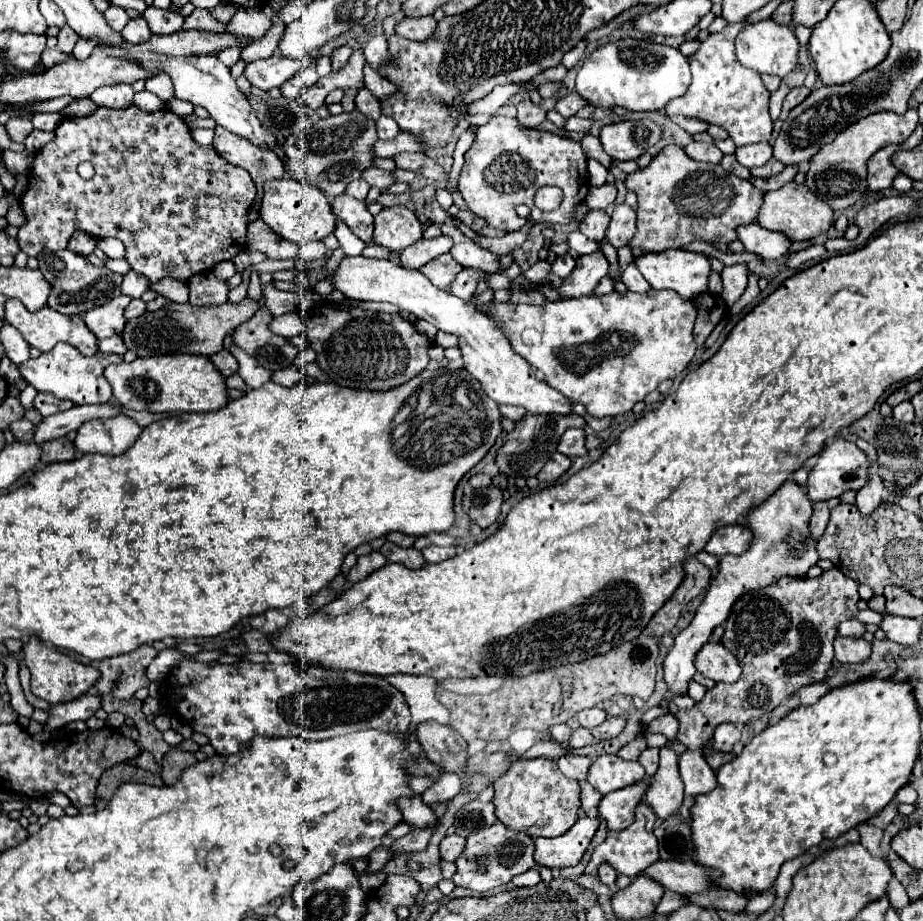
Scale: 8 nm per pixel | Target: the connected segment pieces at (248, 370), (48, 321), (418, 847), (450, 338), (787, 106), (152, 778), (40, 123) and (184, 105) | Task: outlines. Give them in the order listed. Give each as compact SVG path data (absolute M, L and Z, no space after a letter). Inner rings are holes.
M235 343L229 347L229 353L233 357L237 357L237 363L239 363L239 371L237 373L247 383L249 389L257 389L257 387L265 385L271 379L271 371L267 371L265 367L261 367L251 355L247 355L245 351L241 351L241 347L237 347Z
M9 299L5 303L5 319L7 319L7 323L11 323L15 329L21 331L21 335L25 337L25 341L31 347L37 347L41 353L53 349L55 343L59 343L59 341L65 341L65 343L77 347L79 353L85 357L97 353L97 337L89 331L89 327L85 325L85 321L79 315L69 317L69 315L59 313L59 311L53 311L51 307L43 307L41 311L29 313L19 299Z
M413 829L409 835L391 843L391 853L397 855L397 851L423 851L427 847L429 837L431 837L429 829L425 829L425 831Z
M438 332L435 337L435 345L447 349L447 347L457 347L457 335L445 332Z
M797 87L797 89L791 89L789 91L789 95L785 97L785 101L783 101L783 109L781 109L781 119L787 119L789 117L789 111L795 107L795 105L799 105L807 95L809 95L811 91L807 89L807 87Z
M121 763L121 765L113 765L111 769L107 769L97 785L97 801L95 807L97 809L105 809L113 791L117 789L117 785L121 785L123 781L141 781L141 783L149 783L149 785L163 785L159 775L153 775L149 771L137 769L133 763Z
M37 113L31 117L31 121L33 121L35 129L53 131L61 123L61 115L59 113Z
M171 99L171 101L167 101L167 109L173 111L175 115L183 117L183 119L193 113L193 105L187 103L187 101L181 101L181 99Z

